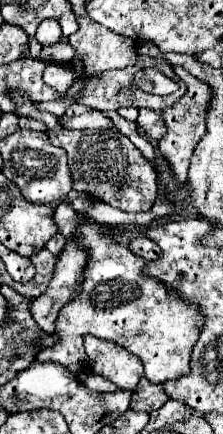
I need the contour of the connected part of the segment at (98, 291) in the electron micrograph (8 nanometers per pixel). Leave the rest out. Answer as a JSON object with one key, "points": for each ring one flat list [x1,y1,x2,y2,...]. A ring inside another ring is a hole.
{"points":[[70,202,58,204,54,222,66,240,74,240,82,250,90,250,90,258,84,266,82,292,74,298,74,302,62,306,56,318,54,326,60,340,54,346,40,350,36,358,40,362,58,362,76,374,86,364,80,338,92,334,96,338,108,338,138,356,144,362,146,378,152,384,190,374,190,354,194,342,198,340,198,322,202,322,194,306,186,306,178,294,162,290,162,286,158,286,152,278,142,278,142,266,146,260,130,254,130,250,110,238,110,234,102,234,94,220,78,220,78,212,70,206]]}

